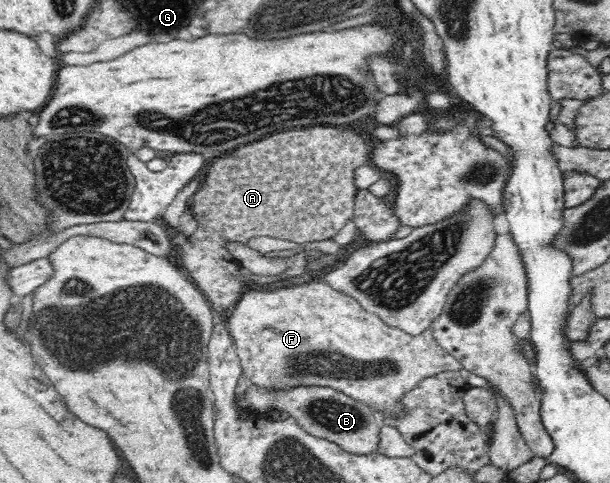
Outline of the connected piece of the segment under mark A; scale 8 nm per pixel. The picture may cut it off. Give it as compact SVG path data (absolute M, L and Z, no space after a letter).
M321 125L310 126L311 129L295 129L295 131L285 131L285 133L277 133L277 135L269 135L267 139L261 139L253 143L238 146L235 150L221 156L216 163L211 165L206 180L200 184L200 188L197 193L189 201L189 209L185 210L185 214L192 214L197 221L197 227L195 232L189 236L181 249L182 264L187 269L186 275L194 282L195 287L201 290L207 302L211 306L212 311L215 311L217 315L224 315L228 313L231 308L240 300L242 296L243 286L246 281L240 272L241 266L234 259L230 250L230 244L233 241L239 243L245 243L249 241L250 237L277 237L277 239L286 239L287 241L293 241L293 243L307 243L313 241L323 241L323 239L329 239L333 237L338 231L341 231L341 227L347 223L347 221L353 218L354 201L359 189L353 182L353 171L358 167L364 166L369 162L369 145L367 141L361 137L361 135L351 130L341 130L341 127L335 128L335 126Z

